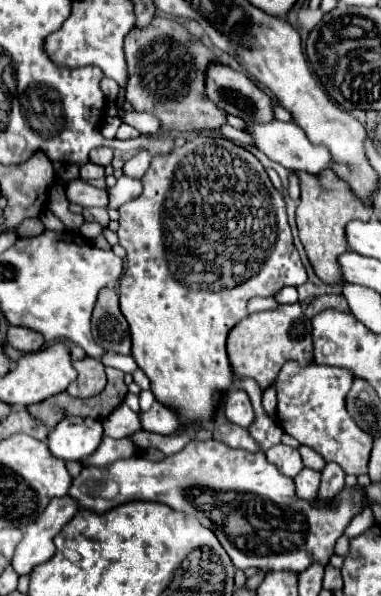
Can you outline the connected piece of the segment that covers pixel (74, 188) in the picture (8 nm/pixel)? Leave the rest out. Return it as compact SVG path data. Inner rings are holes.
M81 179L69 181L65 187L65 193L71 203L83 205L83 207L107 207L109 205L107 189L97 189Z

